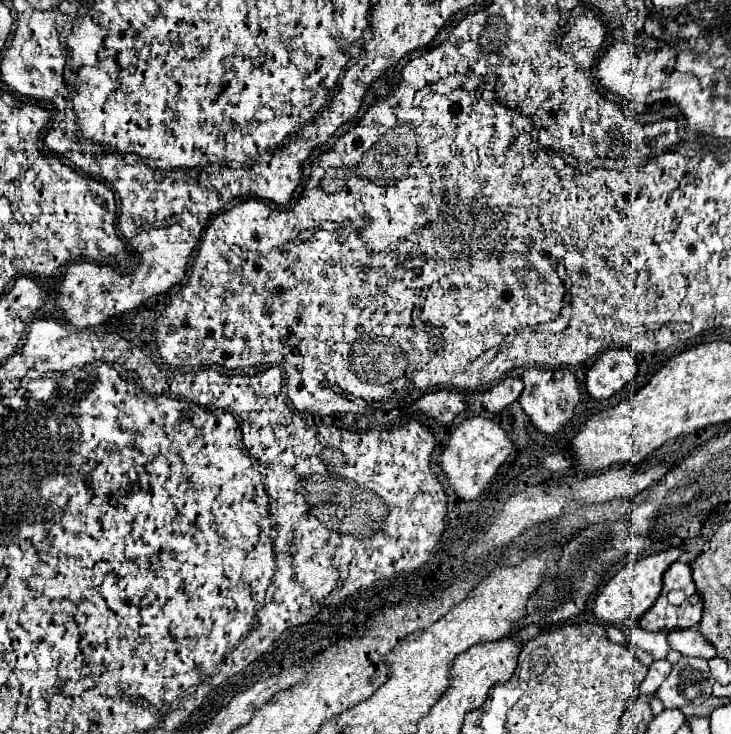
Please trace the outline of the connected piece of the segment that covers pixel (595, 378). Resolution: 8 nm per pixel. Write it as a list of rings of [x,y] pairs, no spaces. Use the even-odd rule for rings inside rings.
[[[609,349],[587,371],[587,391],[595,399],[609,399],[635,378],[637,370],[631,351]]]

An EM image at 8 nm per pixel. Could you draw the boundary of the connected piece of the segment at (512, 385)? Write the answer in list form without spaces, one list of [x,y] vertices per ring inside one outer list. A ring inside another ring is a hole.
[[[507,377],[485,391],[485,409],[491,413],[499,413],[507,405],[517,401],[521,391],[523,391],[523,381],[519,377]]]

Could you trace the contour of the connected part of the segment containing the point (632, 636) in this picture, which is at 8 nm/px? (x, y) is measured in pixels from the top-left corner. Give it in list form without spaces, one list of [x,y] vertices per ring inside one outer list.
[[[637,619],[621,623],[621,631],[629,641],[633,641],[637,647],[649,651],[655,659],[663,659],[669,653],[667,633],[665,631],[645,631],[639,627]]]

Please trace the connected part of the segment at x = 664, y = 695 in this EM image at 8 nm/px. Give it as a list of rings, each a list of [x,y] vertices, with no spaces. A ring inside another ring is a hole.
[[[681,657],[671,675],[659,687],[657,697],[667,709],[687,709],[699,707],[711,697],[713,675],[703,657]]]

